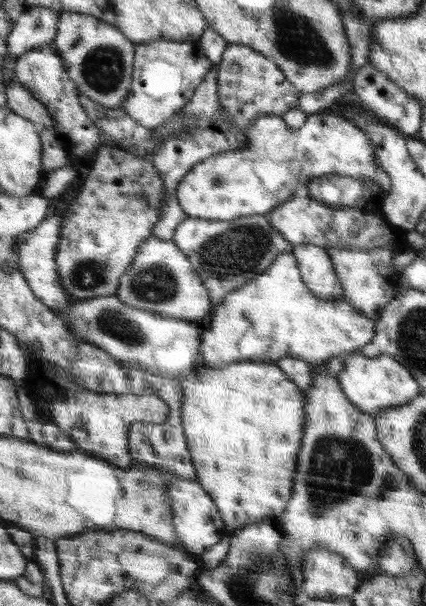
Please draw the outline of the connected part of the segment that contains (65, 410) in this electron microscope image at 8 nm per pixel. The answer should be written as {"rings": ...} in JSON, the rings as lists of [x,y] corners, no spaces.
{"rings":[[[36,352],[27,353],[27,357],[31,373],[28,373],[23,381],[25,391],[52,423],[56,423],[66,435],[70,435],[78,451],[94,458],[100,458],[112,465],[130,467],[136,463],[128,449],[128,433],[131,426],[137,422],[161,424],[168,417],[168,404],[154,393],[137,396],[89,391],[71,381],[52,362],[41,360]]]}

